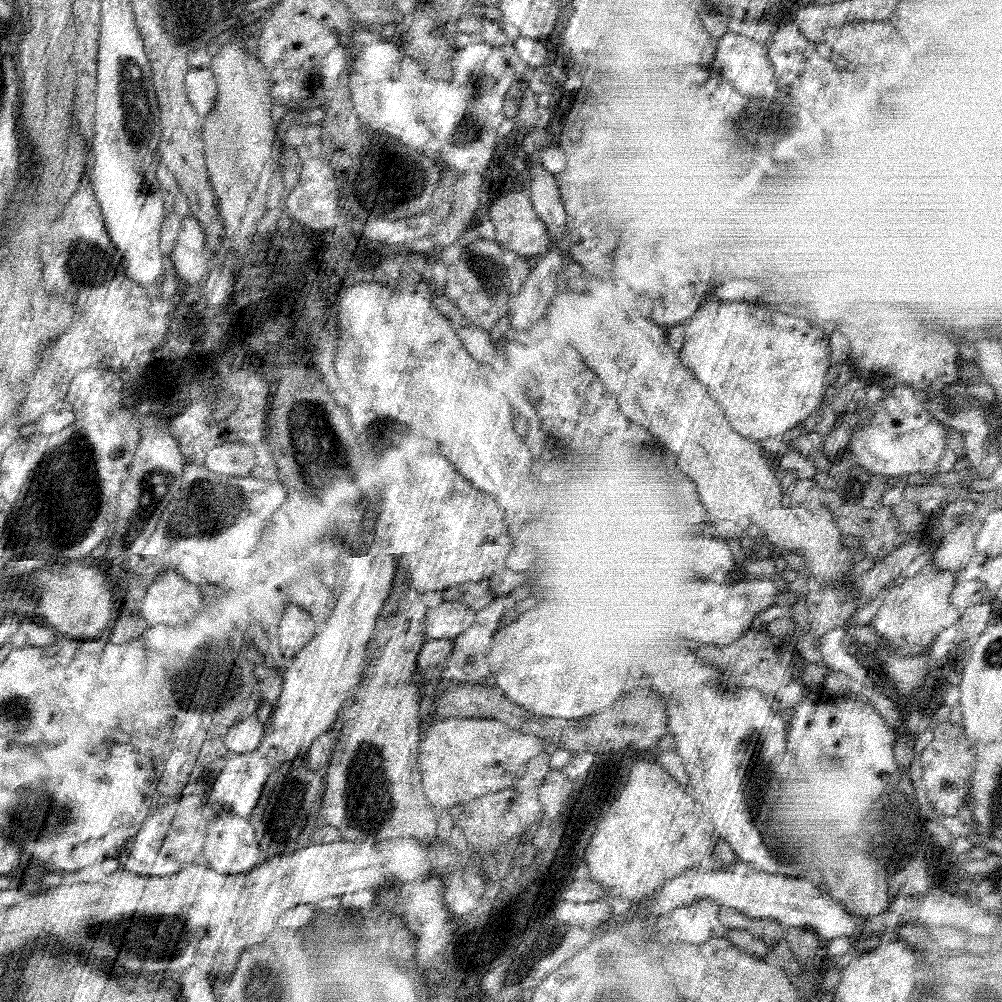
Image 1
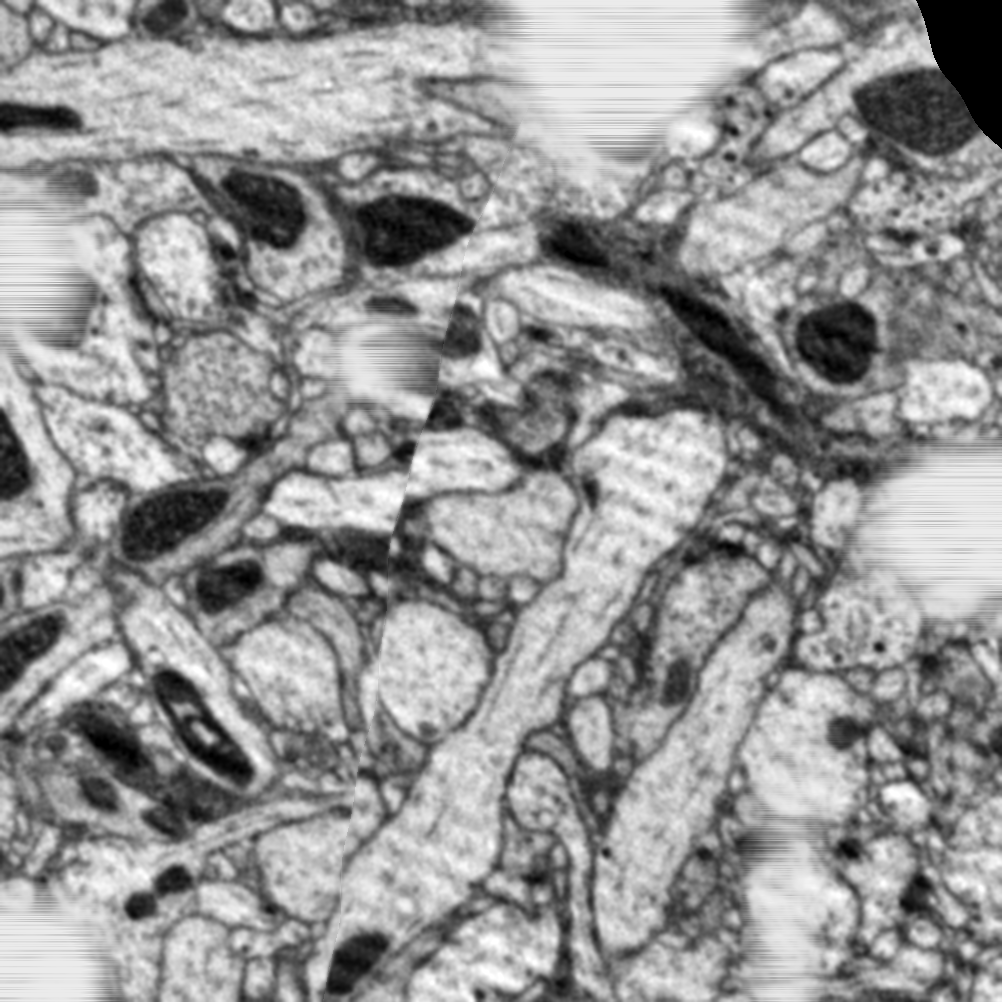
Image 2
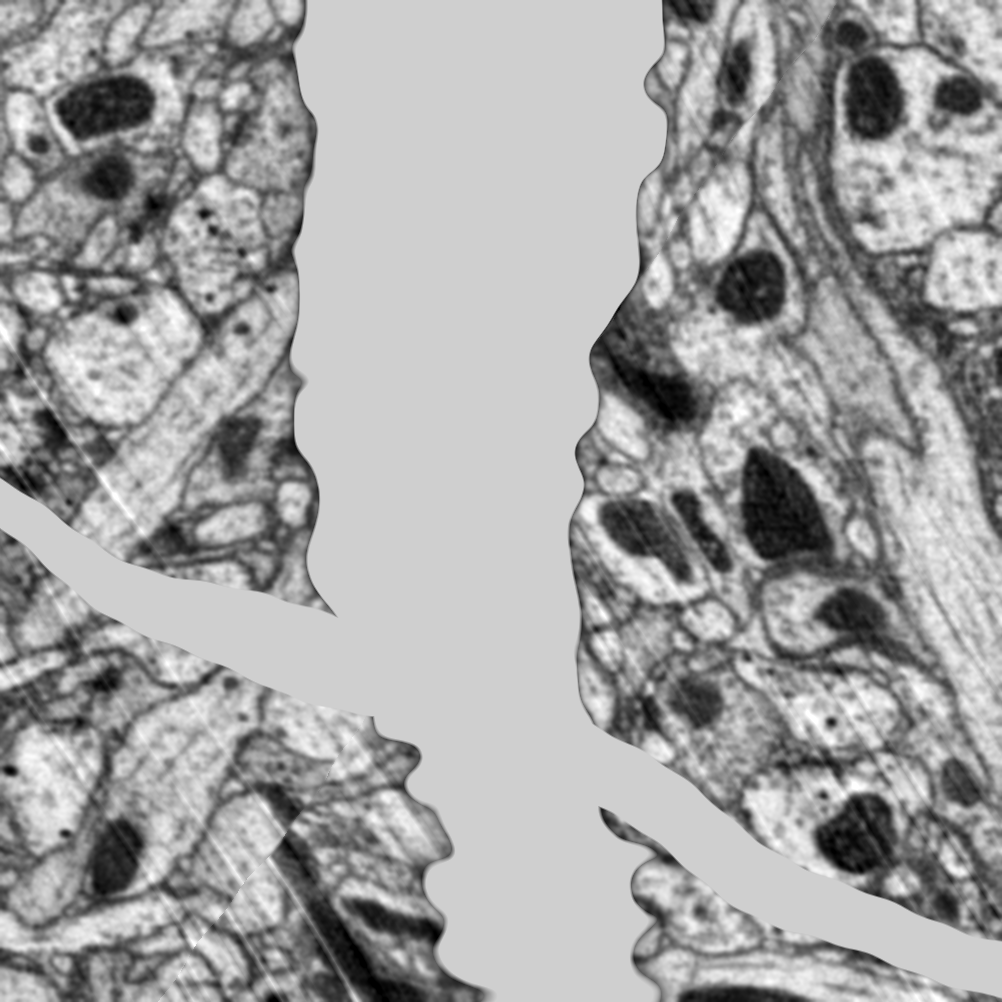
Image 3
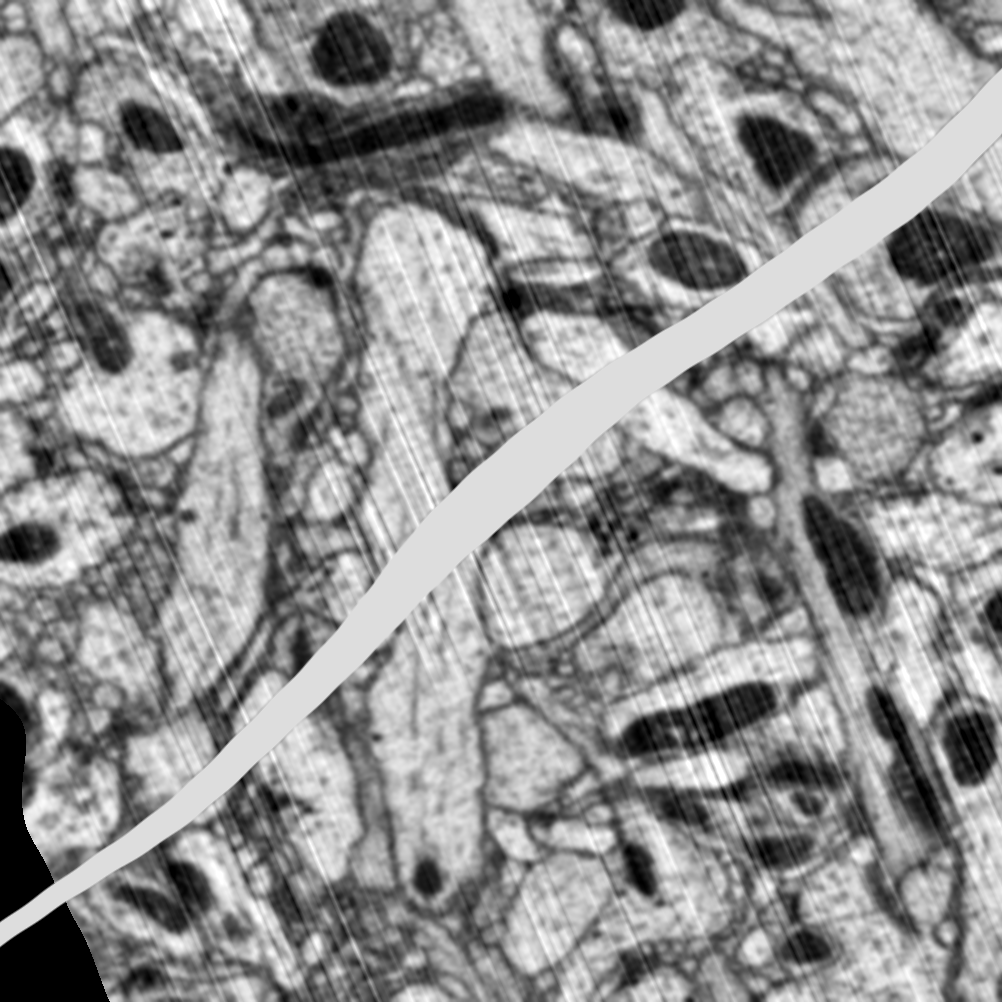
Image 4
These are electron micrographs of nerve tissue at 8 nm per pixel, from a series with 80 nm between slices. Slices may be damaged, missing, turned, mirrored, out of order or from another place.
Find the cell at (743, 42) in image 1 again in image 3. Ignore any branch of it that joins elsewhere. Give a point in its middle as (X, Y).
(119, 47)

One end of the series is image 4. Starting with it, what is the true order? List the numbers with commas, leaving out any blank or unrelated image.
4, 2, 3, 1

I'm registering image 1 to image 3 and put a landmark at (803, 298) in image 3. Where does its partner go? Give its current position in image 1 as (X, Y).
(43, 279)

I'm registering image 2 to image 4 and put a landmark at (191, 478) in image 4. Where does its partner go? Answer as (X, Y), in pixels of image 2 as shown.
(715, 789)

